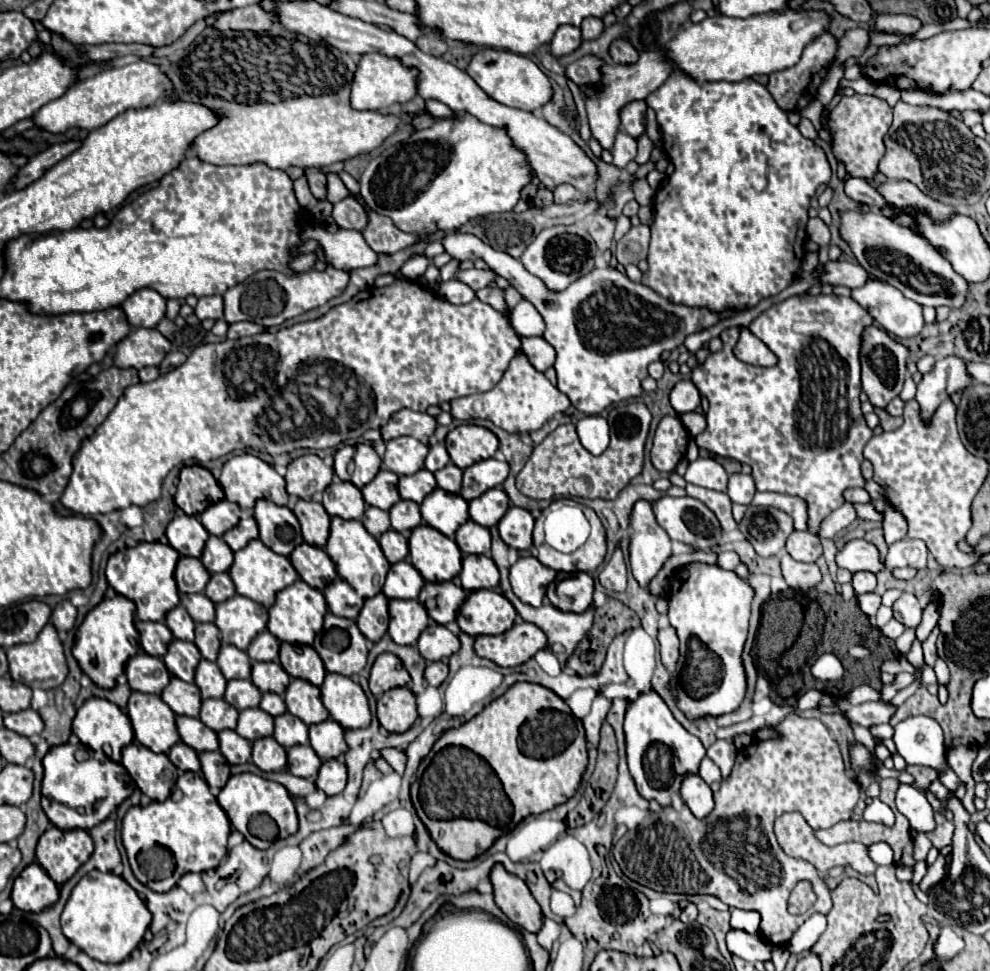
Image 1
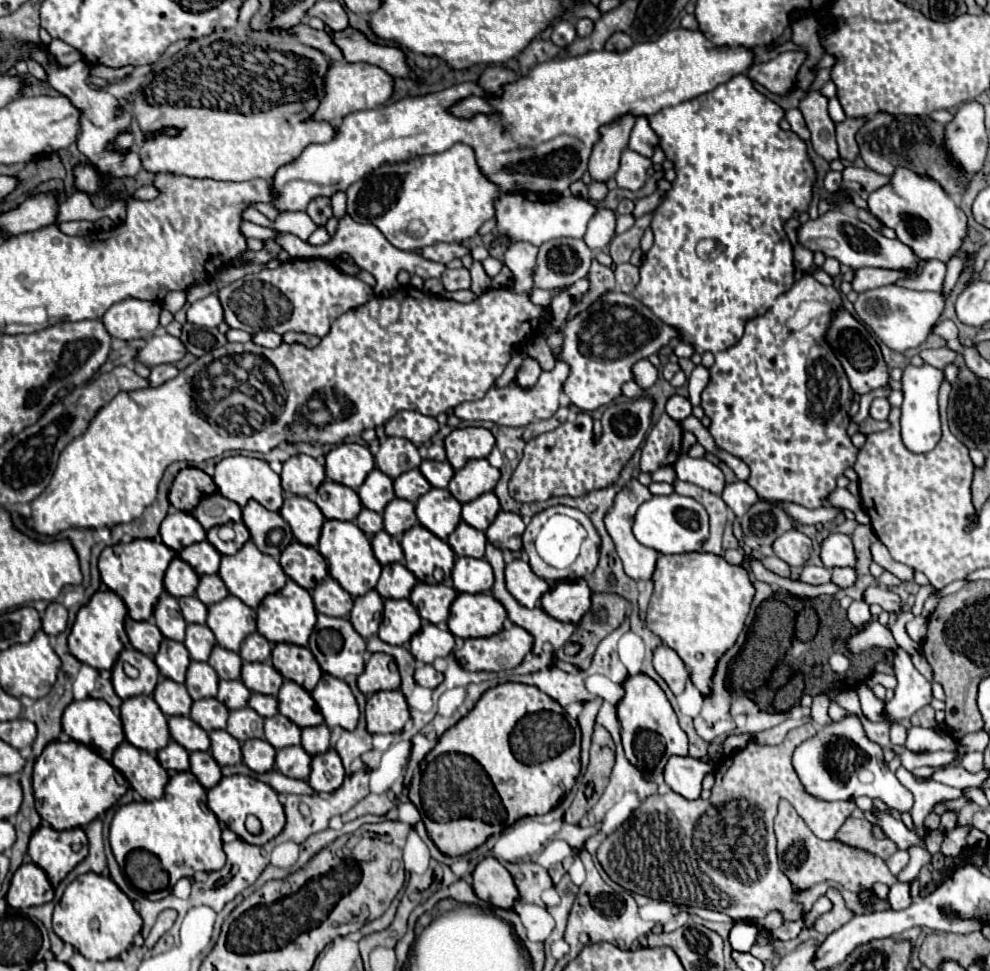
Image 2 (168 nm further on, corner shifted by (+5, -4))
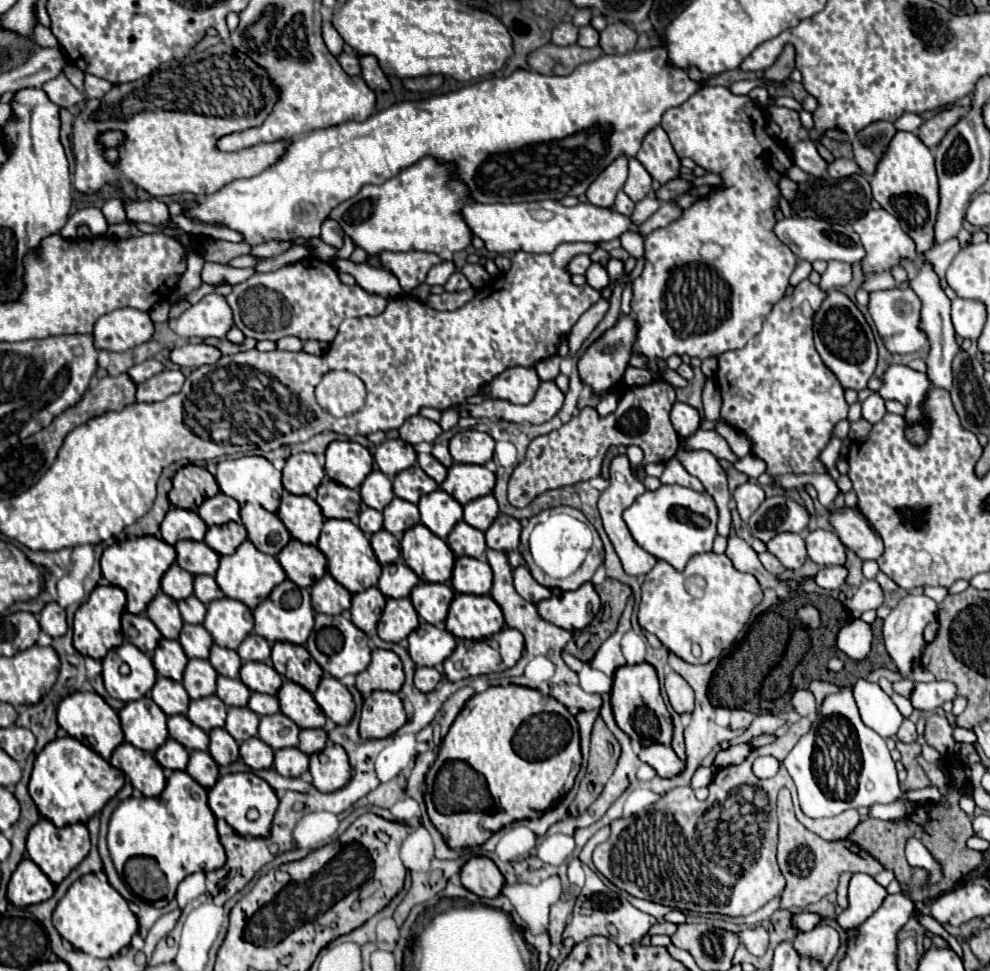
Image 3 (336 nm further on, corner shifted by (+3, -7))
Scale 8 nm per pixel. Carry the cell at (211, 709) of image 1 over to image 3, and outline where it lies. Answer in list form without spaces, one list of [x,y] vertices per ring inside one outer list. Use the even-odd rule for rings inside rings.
[[[208,695],[204,699],[190,701],[186,715],[194,725],[198,725],[204,731],[210,731],[214,727],[224,727],[226,705],[216,695]]]

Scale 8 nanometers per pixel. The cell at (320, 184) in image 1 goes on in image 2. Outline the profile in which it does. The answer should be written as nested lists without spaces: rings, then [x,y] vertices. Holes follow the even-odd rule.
[[[316,196],[308,208],[306,208],[306,214],[318,224],[318,226],[324,226],[324,222],[332,216],[332,208],[330,208],[330,198],[326,196]]]

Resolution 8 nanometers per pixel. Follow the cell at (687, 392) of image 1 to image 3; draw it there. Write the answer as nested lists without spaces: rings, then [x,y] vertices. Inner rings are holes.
[[[680,401],[674,403],[672,413],[670,413],[670,421],[682,439],[694,435],[700,429],[700,413],[694,407],[680,403]]]

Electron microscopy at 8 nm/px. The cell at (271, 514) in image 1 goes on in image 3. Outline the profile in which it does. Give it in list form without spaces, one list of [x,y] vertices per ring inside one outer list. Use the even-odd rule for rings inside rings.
[[[260,503],[242,505],[240,517],[248,531],[248,539],[262,553],[278,555],[282,547],[292,539],[278,515],[266,511]]]

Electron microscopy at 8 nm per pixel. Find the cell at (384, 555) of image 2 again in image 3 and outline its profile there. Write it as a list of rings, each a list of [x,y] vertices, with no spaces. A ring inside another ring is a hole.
[[[380,529],[376,535],[372,535],[370,543],[372,543],[372,549],[376,553],[376,559],[382,565],[394,563],[400,557],[400,543],[398,543],[398,539],[392,533],[388,533],[386,529]]]

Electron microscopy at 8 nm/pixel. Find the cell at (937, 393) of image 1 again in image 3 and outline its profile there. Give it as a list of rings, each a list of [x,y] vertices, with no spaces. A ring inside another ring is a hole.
[[[890,365],[882,375],[882,387],[878,389],[878,395],[882,399],[896,399],[906,405],[906,419],[912,423],[906,435],[916,445],[924,443],[924,439],[928,437],[928,427],[920,409],[924,395],[928,395],[928,389],[928,377],[910,369],[908,365]]]

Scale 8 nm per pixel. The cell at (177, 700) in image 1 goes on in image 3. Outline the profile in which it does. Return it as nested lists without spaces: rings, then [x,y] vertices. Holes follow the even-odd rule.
[[[164,677],[156,679],[152,687],[152,699],[166,715],[184,715],[190,703],[190,697],[182,683],[172,683],[172,679]]]

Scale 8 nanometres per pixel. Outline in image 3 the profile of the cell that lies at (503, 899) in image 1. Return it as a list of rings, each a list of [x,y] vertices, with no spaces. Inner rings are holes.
[[[470,857],[460,869],[460,881],[468,891],[486,899],[496,897],[504,885],[502,873],[488,857]]]

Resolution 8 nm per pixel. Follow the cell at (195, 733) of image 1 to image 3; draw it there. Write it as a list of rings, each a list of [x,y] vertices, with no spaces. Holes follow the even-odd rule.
[[[186,715],[168,717],[168,731],[170,731],[170,737],[176,739],[178,743],[182,743],[188,751],[194,751],[194,749],[206,751],[208,749],[208,733],[202,731],[200,727],[196,727]]]

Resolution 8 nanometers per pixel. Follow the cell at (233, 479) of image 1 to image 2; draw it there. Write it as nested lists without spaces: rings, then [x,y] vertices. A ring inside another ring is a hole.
[[[228,456],[222,458],[216,464],[216,474],[214,474],[214,482],[218,486],[218,492],[236,502],[238,506],[246,506],[248,500],[256,500],[260,502],[264,508],[268,510],[280,510],[282,506],[282,488],[280,488],[280,476],[276,472],[272,472],[272,468],[268,466],[268,462],[252,458],[252,456]]]

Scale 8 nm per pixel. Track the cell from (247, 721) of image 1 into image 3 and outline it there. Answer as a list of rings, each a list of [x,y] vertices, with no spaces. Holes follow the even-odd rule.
[[[230,707],[224,729],[238,741],[246,741],[258,733],[260,717],[254,711],[248,711],[248,707]]]

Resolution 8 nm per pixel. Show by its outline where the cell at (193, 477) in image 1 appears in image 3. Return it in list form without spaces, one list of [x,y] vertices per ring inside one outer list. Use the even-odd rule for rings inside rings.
[[[184,465],[178,469],[172,483],[174,487],[168,493],[172,505],[190,511],[196,511],[206,497],[212,497],[220,491],[216,479],[208,473],[208,469],[196,465]]]

